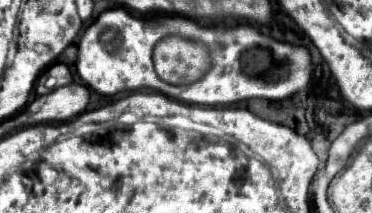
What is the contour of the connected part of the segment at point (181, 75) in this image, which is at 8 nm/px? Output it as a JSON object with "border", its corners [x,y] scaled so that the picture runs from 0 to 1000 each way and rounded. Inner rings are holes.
{"border":[[[489,169],[435,178],[435,197],[419,207],[409,272],[414,272],[419,347],[452,394],[495,404],[511,385],[532,385],[532,366],[548,366],[554,338],[565,329],[565,244],[554,235],[554,216],[543,216],[543,197],[511,197],[505,178]]]}

